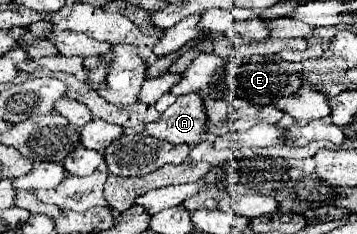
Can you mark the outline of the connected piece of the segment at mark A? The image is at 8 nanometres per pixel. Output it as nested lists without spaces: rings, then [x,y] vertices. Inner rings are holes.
[[[197,94],[179,96],[163,114],[161,120],[147,124],[147,134],[171,144],[201,144],[207,130],[207,110]]]

